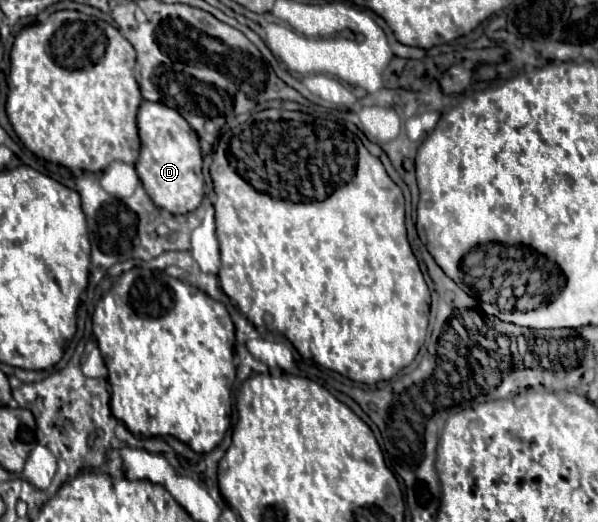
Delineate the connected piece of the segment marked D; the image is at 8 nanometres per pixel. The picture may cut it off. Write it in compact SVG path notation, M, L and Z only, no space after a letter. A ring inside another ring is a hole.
M151 101L141 103L137 113L137 127L141 137L141 153L135 169L151 201L159 205L159 209L167 209L175 215L195 211L201 205L205 187L197 133L193 133L191 125L175 109Z

